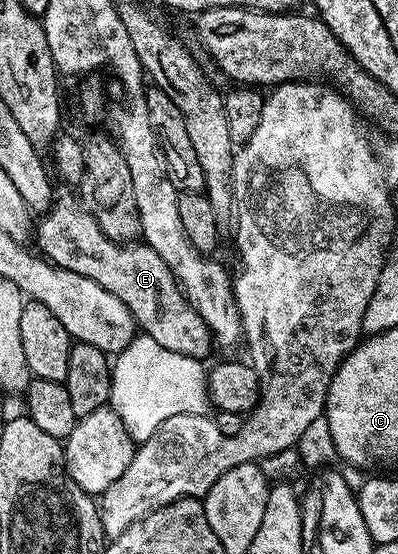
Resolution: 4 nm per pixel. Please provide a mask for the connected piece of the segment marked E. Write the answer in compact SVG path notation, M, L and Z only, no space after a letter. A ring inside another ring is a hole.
M59 199L38 220L33 231L34 238L39 238L38 250L56 267L83 274L101 285L101 289L109 289L109 293L123 301L129 313L133 313L142 334L157 341L157 345L173 349L173 353L206 360L206 355L213 351L211 330L187 304L169 265L165 265L165 261L161 261L161 257L157 257L157 253L142 241L115 243L105 237L86 207L72 199Z

